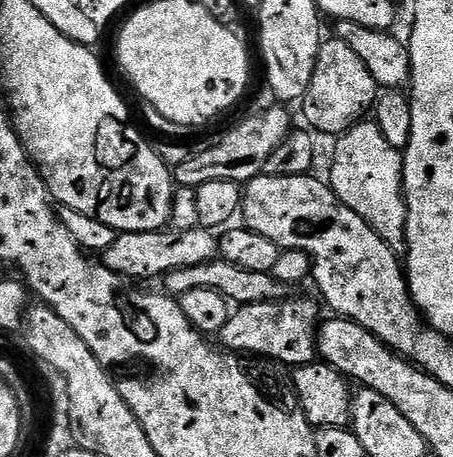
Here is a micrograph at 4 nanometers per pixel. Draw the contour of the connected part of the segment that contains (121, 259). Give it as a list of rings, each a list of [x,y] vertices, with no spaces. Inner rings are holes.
[[[199,227],[183,233],[177,231],[119,233],[116,243],[101,254],[100,260],[120,276],[138,283],[146,283],[142,281],[150,281],[153,277],[162,279],[167,273],[176,271],[180,267],[196,267],[205,261],[215,260],[219,253],[219,238],[211,230]]]

